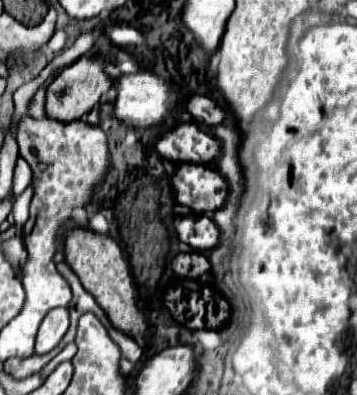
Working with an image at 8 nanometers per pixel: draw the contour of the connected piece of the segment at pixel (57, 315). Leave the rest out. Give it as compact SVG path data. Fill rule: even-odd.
M65 309L49 311L37 333L35 355L43 355L43 353L49 353L51 349L55 349L57 343L67 333L67 329L69 329L69 311L65 311Z

